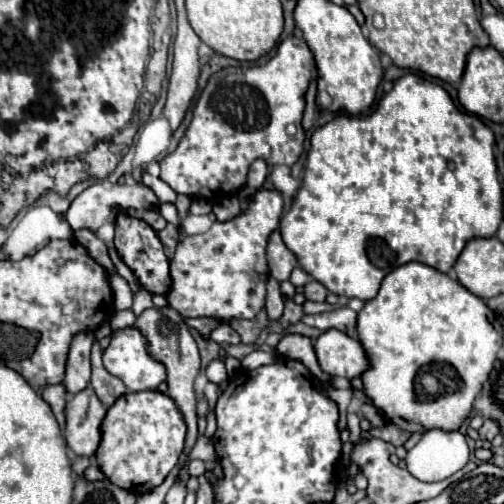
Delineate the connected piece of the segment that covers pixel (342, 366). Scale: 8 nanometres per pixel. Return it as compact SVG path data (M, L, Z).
M329 329L321 333L315 339L313 347L319 367L331 377L353 379L359 377L369 367L361 343L349 335L343 335L341 331Z

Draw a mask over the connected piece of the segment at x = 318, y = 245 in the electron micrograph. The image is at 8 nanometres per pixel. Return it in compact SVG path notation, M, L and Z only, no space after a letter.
M407 73L379 101L379 105L373 113L369 113L365 117L339 115L313 133L311 149L309 149L307 165L305 165L303 187L293 197L289 213L281 219L283 241L293 251L293 255L297 257L299 267L303 267L315 281L325 285L327 291L331 291L335 295L343 295L343 297L357 297L361 301L373 299L379 291L383 277L387 273L391 273L393 269L409 263L409 261L417 261L417 263L429 265L441 273L449 273L449 269L457 263L467 241L471 241L475 237L487 237L487 239L495 237L495 233L503 221L503 189L501 189L501 183L497 179L493 143L495 143L493 131L479 117L459 111L443 87L423 79L417 73Z

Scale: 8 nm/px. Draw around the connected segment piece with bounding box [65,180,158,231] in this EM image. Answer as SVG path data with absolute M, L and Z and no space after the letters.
M103 180L95 185L91 185L89 189L85 189L69 207L69 211L65 213L69 225L73 231L77 229L93 229L97 231L101 225L107 223L115 223L117 213L125 213L127 209L149 209L158 205L156 195L145 186L142 182L137 182L134 185L113 184L108 180Z

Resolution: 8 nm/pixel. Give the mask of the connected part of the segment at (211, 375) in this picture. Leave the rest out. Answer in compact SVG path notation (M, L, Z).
M211 361L209 367L207 367L207 379L213 381L213 383L221 383L227 379L227 371L225 371L225 363L223 361Z

